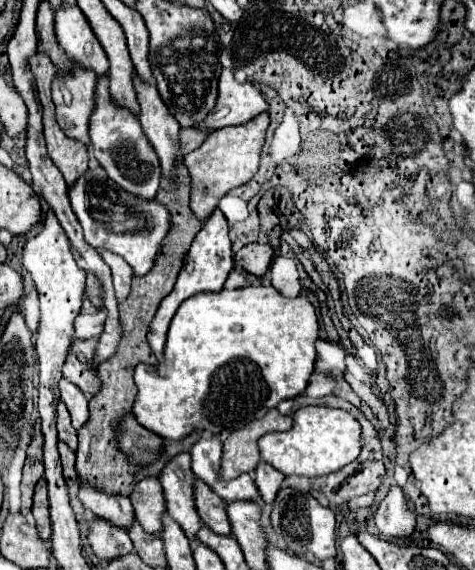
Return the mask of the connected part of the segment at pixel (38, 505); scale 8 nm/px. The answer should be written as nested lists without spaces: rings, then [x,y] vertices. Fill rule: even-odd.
[[[39,479],[33,495],[33,517],[37,521],[37,531],[41,539],[51,537],[51,525],[49,525],[49,501],[47,501],[47,481]]]

